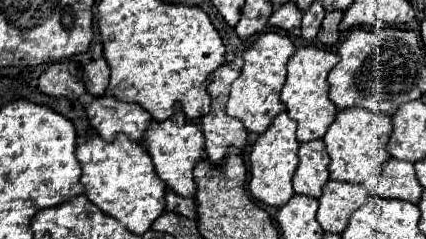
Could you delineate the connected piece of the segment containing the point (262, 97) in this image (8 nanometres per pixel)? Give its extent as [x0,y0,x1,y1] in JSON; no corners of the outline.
[226,32,296,134]

